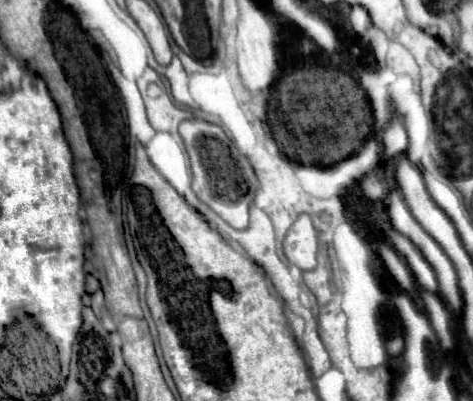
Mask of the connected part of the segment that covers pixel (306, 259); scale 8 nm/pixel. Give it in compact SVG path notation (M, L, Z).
M302 213L294 225L288 229L284 237L284 255L290 263L300 267L302 271L310 271L316 267L316 251L318 251L318 233L306 213Z

